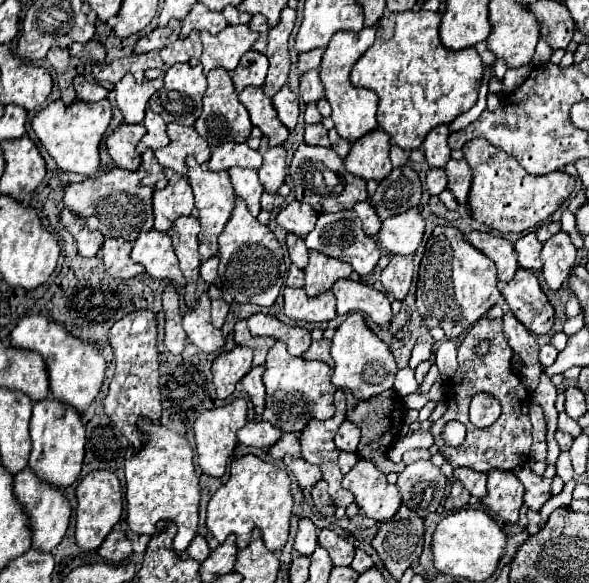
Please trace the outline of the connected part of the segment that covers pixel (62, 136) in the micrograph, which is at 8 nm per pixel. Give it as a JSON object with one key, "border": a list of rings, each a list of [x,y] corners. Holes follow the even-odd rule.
{"border":[[[78,75],[74,79],[74,89],[80,101],[74,101],[70,105],[64,105],[62,99],[52,101],[46,109],[36,113],[36,117],[32,119],[32,129],[62,171],[74,171],[88,177],[94,175],[100,167],[98,145],[112,119],[112,109],[110,109],[110,101],[106,99],[108,89],[96,83],[88,83],[84,75]],[[86,101],[96,101],[96,103],[86,103]]]}

